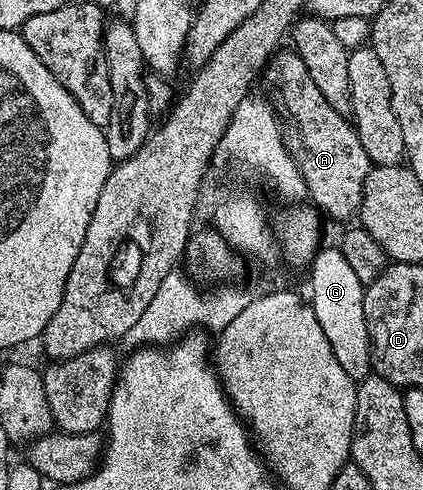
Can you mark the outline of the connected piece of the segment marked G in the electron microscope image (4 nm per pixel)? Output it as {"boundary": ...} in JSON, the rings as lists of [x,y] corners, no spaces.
{"boundary":[[[321,248],[315,254],[309,267],[311,273],[311,294],[309,301],[317,316],[317,324],[325,331],[329,340],[329,348],[333,348],[333,356],[337,356],[341,368],[349,372],[349,376],[358,384],[371,373],[371,341],[365,324],[365,300],[363,291],[365,285],[353,272],[352,265],[339,248],[327,250]]]}

